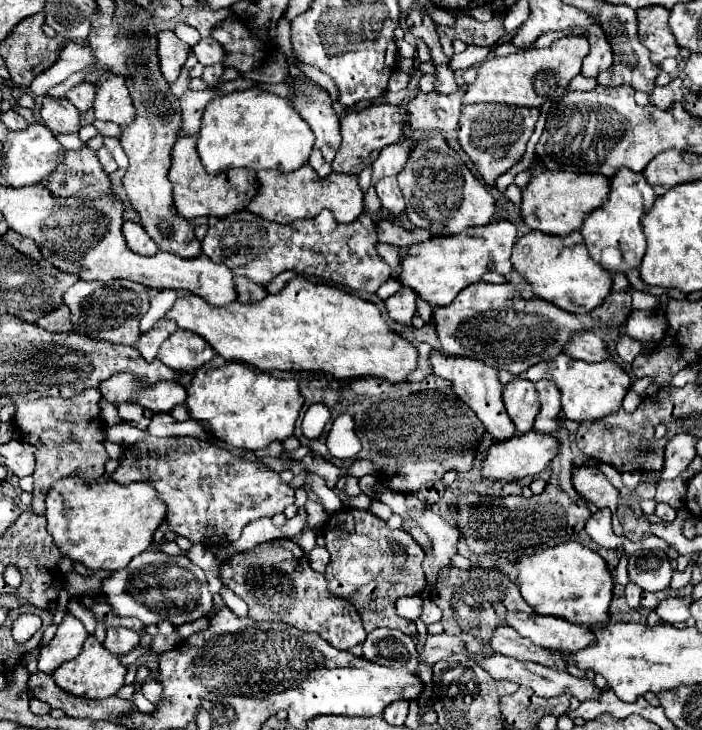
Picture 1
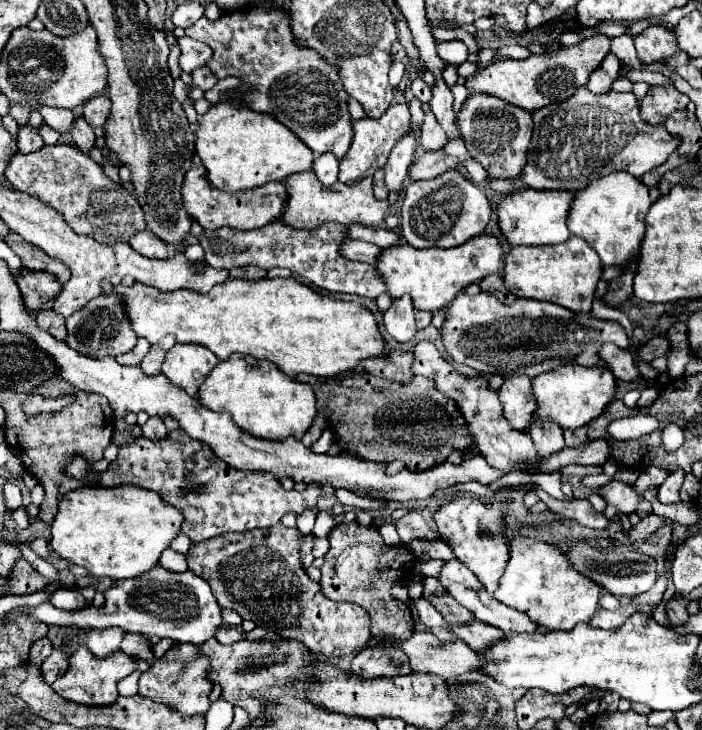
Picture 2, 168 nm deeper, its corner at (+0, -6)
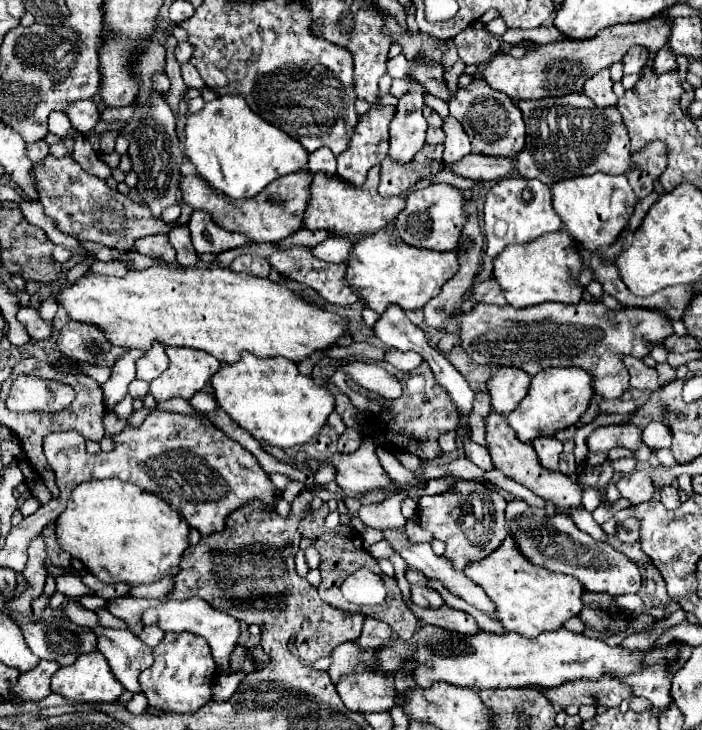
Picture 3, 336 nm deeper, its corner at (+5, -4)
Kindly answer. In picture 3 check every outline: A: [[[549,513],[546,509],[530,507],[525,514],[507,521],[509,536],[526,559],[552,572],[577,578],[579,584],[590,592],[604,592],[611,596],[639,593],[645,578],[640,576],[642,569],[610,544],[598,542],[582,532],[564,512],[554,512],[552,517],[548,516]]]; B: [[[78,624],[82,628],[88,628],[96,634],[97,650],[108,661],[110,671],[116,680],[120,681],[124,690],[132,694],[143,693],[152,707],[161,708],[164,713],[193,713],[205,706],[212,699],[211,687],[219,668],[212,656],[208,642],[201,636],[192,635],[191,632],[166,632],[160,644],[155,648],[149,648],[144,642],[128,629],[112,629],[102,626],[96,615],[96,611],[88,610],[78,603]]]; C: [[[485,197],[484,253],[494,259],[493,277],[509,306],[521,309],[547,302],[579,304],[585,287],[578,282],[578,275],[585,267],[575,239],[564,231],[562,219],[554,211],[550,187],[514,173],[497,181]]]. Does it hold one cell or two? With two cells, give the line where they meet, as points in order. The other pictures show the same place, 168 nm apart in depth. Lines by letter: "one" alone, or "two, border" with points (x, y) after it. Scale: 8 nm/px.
A: one
B: two, border (153, 649), (153, 661), (138, 676), (141, 692)
C: two, border (562, 229), (543, 233), (527, 242), (511, 243), (493, 258)

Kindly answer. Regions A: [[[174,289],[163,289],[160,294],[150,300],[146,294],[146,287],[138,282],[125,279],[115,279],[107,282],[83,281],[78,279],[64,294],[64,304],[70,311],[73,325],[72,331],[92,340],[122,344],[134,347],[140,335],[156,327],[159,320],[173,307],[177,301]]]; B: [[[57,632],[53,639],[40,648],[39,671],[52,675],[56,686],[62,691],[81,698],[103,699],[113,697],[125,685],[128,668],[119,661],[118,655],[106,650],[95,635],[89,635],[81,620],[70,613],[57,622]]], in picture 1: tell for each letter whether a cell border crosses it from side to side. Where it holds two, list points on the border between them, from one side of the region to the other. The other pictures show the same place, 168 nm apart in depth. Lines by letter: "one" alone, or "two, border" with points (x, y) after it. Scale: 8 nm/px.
A: two, border (150, 300), (148, 309), (139, 320), (140, 334)
B: two, border (89, 635), (82, 643), (77, 655), (62, 663), (51, 674)

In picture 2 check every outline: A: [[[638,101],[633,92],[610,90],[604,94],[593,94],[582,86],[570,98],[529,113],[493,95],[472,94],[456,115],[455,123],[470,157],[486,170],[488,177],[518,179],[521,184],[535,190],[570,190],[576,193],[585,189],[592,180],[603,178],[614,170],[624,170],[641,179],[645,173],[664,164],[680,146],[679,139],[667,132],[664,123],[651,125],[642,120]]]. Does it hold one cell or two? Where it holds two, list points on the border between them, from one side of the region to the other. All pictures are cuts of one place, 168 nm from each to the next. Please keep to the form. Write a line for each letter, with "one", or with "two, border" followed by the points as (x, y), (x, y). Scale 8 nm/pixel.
A: two, border (532, 113), (532, 131), (529, 147), (525, 158), (525, 165), (518, 178)

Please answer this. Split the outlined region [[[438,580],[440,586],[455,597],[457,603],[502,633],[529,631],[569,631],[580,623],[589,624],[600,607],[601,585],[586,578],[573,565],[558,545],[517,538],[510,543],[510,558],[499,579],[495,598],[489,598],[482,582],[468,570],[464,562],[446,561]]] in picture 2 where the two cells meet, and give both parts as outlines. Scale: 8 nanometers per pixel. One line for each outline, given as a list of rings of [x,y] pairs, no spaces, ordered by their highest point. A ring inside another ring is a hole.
[[[517,538],[510,543],[510,558],[499,579],[495,599],[527,614],[543,630],[569,631],[580,623],[589,624],[600,607],[603,589],[586,578],[573,565],[558,545]]]
[[[459,560],[446,561],[445,565],[442,567],[438,580],[440,580],[440,586],[447,589],[452,596],[455,597],[457,603],[462,604],[466,610],[474,614],[474,618],[480,620],[480,622],[486,622],[491,626],[502,631],[502,633],[522,633],[529,631],[542,631],[543,628],[538,626],[537,623],[533,622],[527,614],[519,612],[498,602],[495,598],[489,598],[488,594],[482,587],[482,582],[473,574],[473,571],[468,570],[464,562]]]

